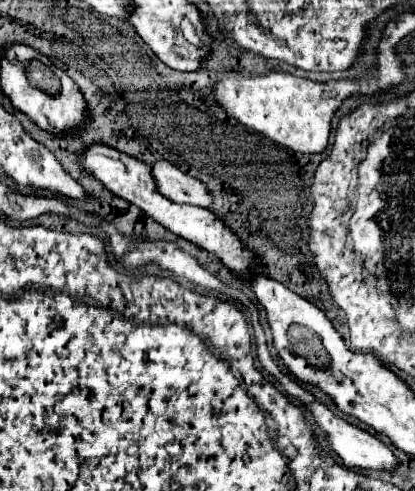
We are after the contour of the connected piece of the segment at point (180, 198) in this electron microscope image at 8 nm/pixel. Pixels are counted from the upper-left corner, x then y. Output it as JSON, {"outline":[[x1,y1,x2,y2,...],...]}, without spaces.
{"outline":[[157,161,153,163,151,173,157,183,157,191,163,197,175,203,187,203,187,205,199,205,199,207,211,205,211,195,207,193,205,185,199,179,193,179,191,175,183,173,173,163]]}

